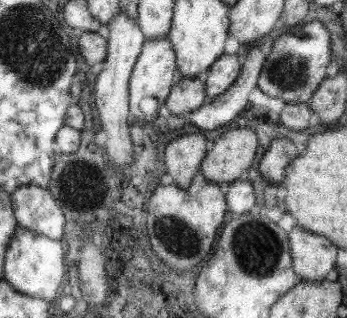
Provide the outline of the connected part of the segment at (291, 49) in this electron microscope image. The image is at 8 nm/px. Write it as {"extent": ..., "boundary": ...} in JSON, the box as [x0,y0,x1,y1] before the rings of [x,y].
{"extent":[257,22,330,104],"boundary":[[[308,22],[297,28],[279,32],[273,40],[270,53],[262,64],[257,88],[270,98],[279,98],[285,104],[307,104],[319,89],[324,70],[330,62],[330,34],[320,22]]]}

